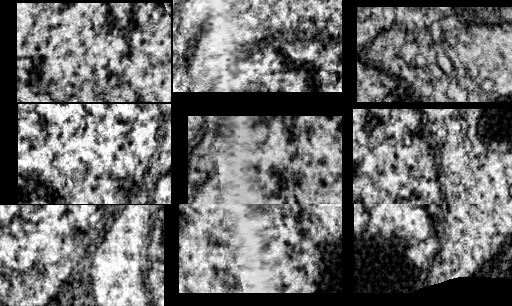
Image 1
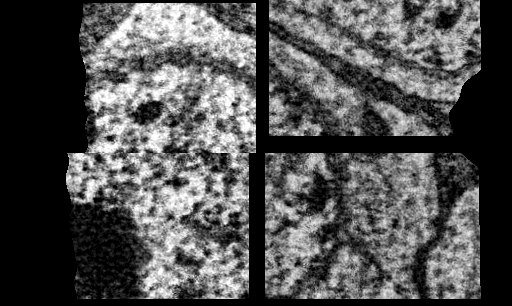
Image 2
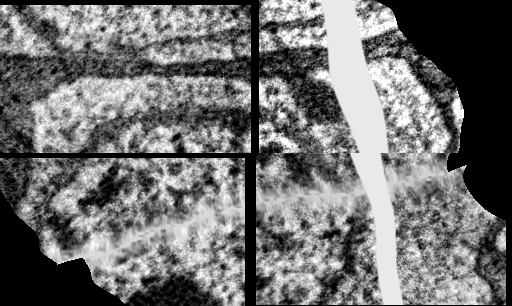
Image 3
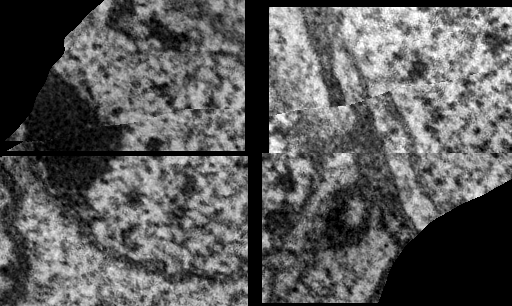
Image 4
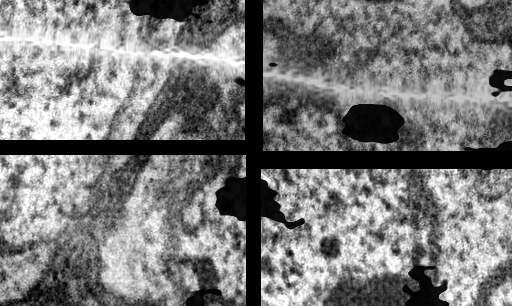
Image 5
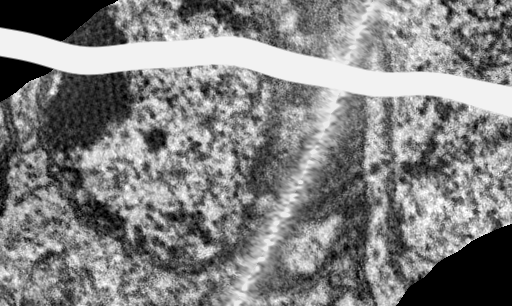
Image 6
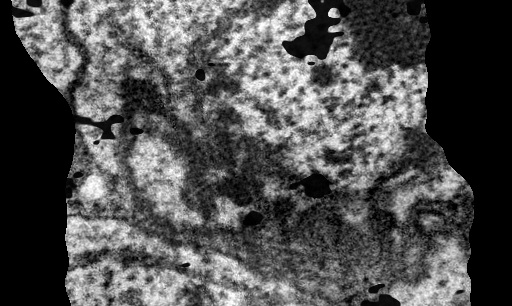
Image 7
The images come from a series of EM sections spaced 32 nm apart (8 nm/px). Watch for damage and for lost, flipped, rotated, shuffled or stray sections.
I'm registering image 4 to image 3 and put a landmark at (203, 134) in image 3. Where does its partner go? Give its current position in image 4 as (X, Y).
(298, 125)

